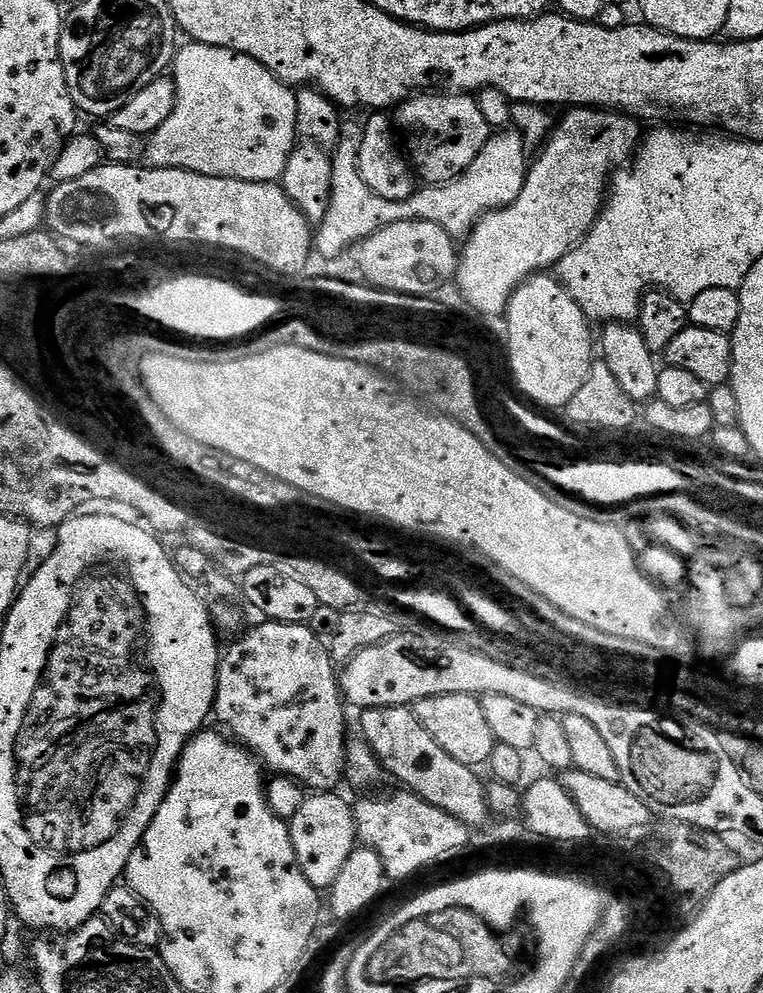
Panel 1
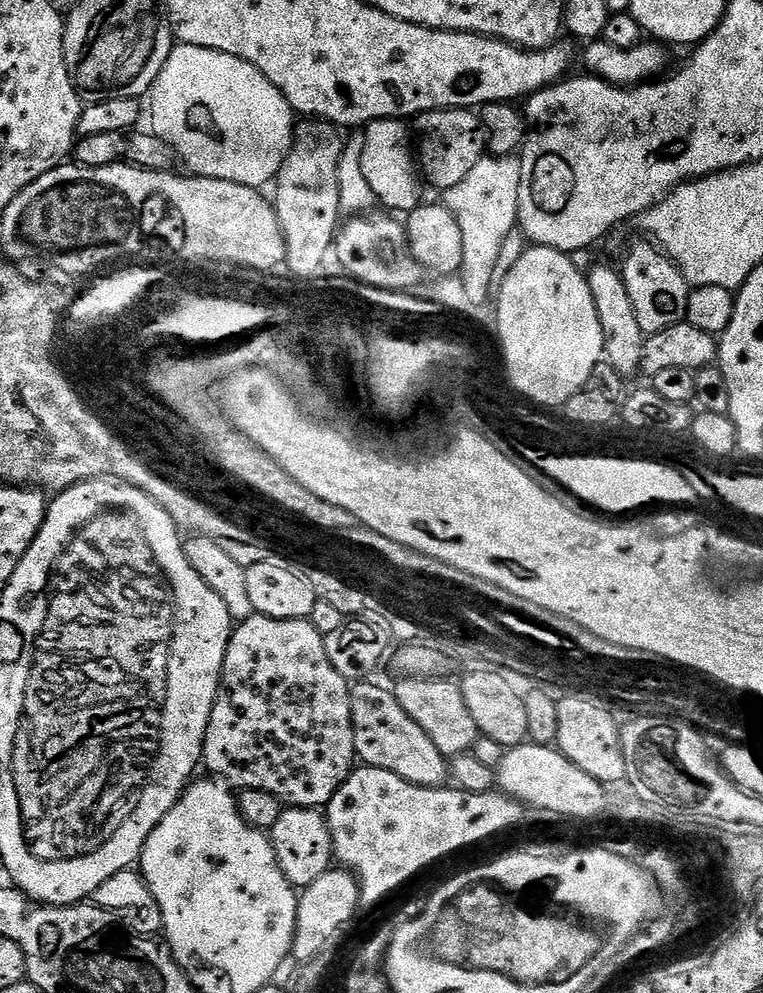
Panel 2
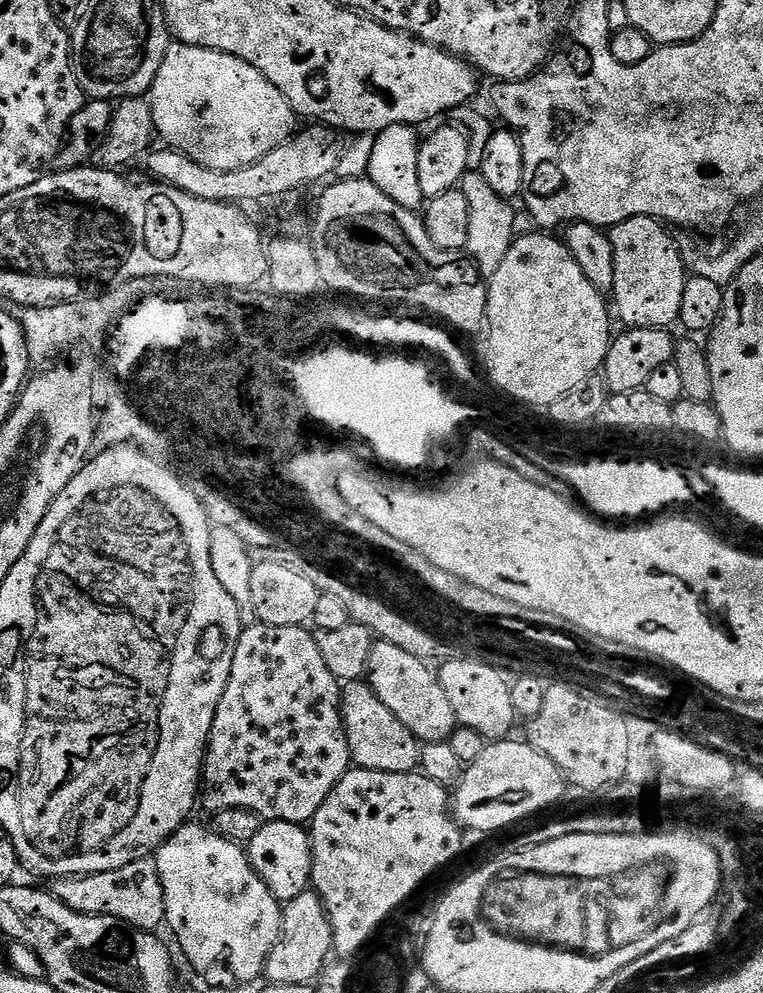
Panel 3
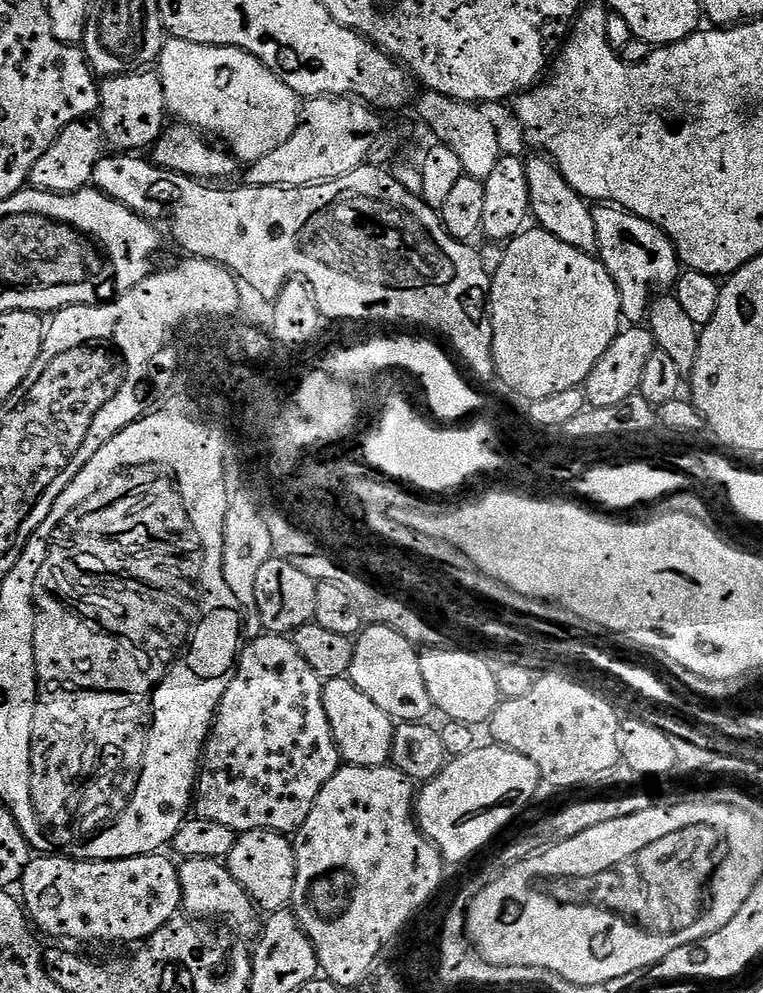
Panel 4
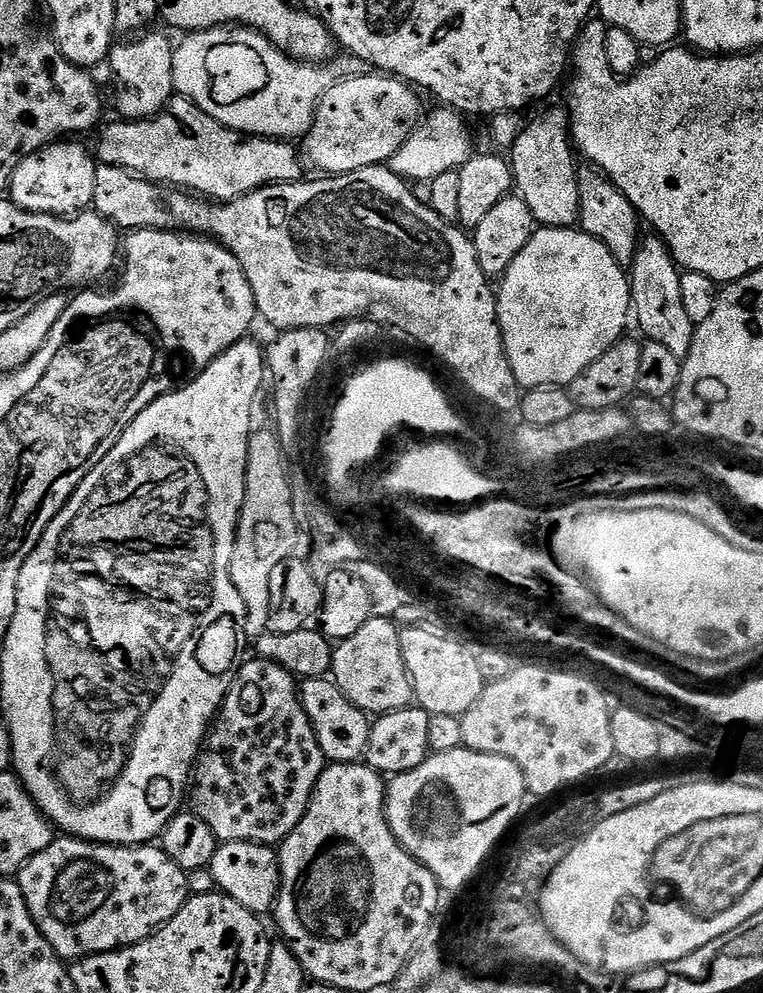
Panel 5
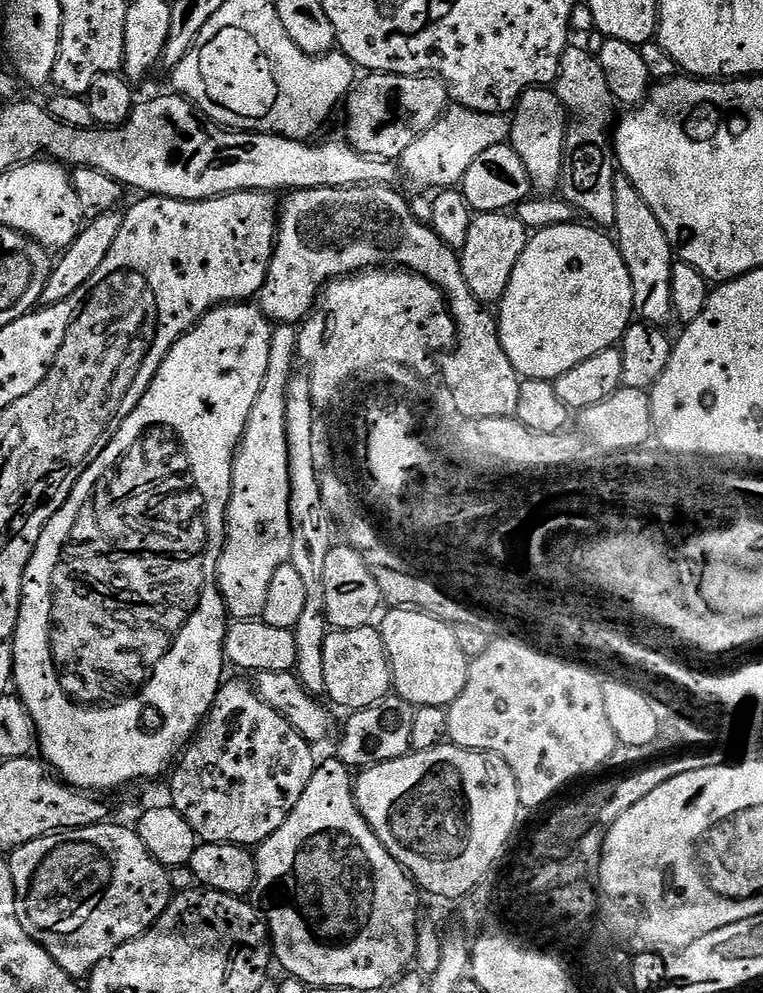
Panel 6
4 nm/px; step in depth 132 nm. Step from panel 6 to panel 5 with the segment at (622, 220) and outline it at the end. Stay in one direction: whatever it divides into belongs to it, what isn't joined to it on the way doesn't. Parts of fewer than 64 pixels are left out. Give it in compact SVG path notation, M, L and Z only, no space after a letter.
M648 234L637 243L630 265L631 315L634 317L634 324L644 331L645 341L659 342L666 346L666 350L671 350L674 355L683 358L694 342L696 325L690 322L686 309L682 306L680 274L681 269L672 259L672 252L659 236Z

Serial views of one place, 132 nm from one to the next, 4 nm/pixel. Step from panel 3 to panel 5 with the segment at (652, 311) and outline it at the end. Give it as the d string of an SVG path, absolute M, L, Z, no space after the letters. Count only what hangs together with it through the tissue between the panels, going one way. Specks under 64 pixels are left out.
M581 167L576 173L576 181L578 182L578 206L580 207L579 227L583 231L589 232L594 238L598 238L598 242L602 242L606 246L606 250L610 250L610 254L614 254L614 258L619 264L631 265L632 258L636 253L636 245L642 236L642 231L640 232L642 224L638 219L635 206L629 202L626 194L622 194L622 190L618 190L618 186L611 184L607 176L595 167Z

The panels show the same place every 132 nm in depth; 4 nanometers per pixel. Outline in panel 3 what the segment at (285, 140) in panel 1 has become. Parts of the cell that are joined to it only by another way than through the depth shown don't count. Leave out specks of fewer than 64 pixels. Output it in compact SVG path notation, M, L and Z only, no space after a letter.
M172 42L168 45L166 54L162 58L162 66L158 70L150 89L150 103L152 105L152 126L155 135L159 139L161 136L164 139L161 141L167 147L185 152L187 156L194 158L194 162L202 162L202 166L210 166L210 170L242 170L242 166L250 166L254 162L266 158L266 154L270 154L270 150L282 146L287 140L292 139L298 128L298 125L296 125L298 117L295 110L290 106L290 102L281 94L278 86L270 83L257 68L250 67L246 62L242 62L242 58L237 56L231 56L225 52L215 52L209 48L195 48L189 44L181 44L179 42Z

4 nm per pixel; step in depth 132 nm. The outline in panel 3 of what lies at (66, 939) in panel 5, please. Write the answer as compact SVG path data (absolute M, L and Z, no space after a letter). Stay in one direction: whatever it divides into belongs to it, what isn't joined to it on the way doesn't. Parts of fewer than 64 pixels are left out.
M155 859L135 860L118 870L89 876L65 876L55 881L54 895L70 910L87 916L113 916L143 932L156 930L165 923L166 898Z

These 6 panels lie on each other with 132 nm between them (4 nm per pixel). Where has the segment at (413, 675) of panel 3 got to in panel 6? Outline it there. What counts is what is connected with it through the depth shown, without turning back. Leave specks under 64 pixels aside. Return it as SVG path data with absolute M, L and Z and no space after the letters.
M379 627L329 631L324 653L326 654L324 692L327 699L329 701L332 699L338 707L355 710L374 706L380 700L385 700L393 691L392 671Z

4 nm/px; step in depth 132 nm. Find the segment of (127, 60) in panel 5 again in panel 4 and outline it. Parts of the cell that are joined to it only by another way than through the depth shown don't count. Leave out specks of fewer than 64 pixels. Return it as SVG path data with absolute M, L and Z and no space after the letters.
M141 70L139 72L127 72L124 76L109 76L99 81L100 85L100 106L98 109L98 119L104 138L109 149L120 154L136 154L140 148L151 149L160 138L160 133L166 127L164 116L168 112L166 98L162 90L162 82L159 75L152 70Z

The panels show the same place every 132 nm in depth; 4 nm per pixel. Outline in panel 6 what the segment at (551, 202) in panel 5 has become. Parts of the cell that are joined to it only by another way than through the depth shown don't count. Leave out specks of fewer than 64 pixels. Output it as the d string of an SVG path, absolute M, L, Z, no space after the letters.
M548 86L527 88L516 101L510 123L512 125L510 143L518 158L522 158L522 166L526 166L526 174L533 189L540 194L555 193L560 187L564 143L568 133L568 112L557 98L555 91Z

